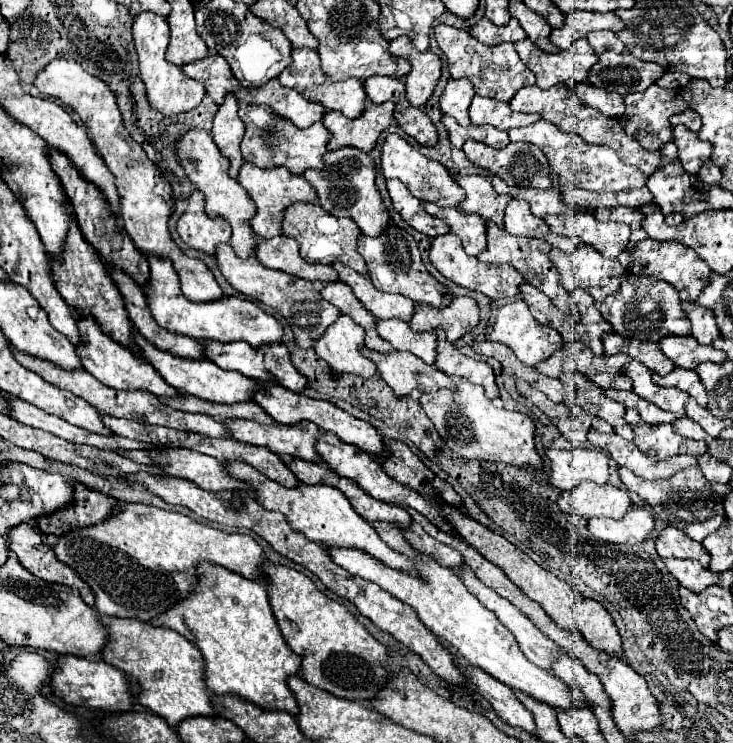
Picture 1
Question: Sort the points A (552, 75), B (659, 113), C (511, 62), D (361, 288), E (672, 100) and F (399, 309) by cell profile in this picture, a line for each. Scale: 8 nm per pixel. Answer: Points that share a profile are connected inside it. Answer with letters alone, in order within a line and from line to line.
A
B E
C
D F

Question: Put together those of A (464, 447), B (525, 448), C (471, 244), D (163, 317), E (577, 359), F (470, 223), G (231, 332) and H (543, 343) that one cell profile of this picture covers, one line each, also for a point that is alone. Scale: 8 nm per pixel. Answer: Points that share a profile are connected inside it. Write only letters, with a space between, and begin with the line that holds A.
A B
C F
D G
E
H

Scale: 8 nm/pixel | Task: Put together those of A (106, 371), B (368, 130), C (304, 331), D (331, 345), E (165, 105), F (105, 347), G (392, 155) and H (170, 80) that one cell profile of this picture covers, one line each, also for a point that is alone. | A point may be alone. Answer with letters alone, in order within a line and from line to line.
A F
B
C
D
E H
G

